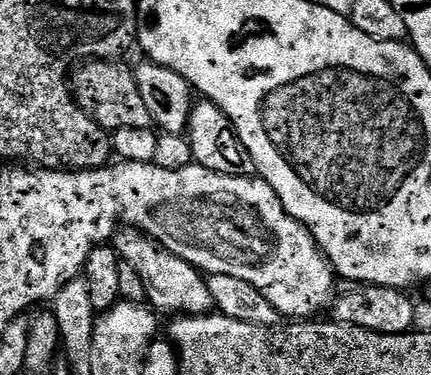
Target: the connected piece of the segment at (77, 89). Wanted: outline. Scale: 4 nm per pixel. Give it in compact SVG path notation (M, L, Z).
M89 60L77 65L70 74L72 93L87 114L109 132L122 128L149 128L153 125L146 103L138 92L133 67L123 66L120 60Z

